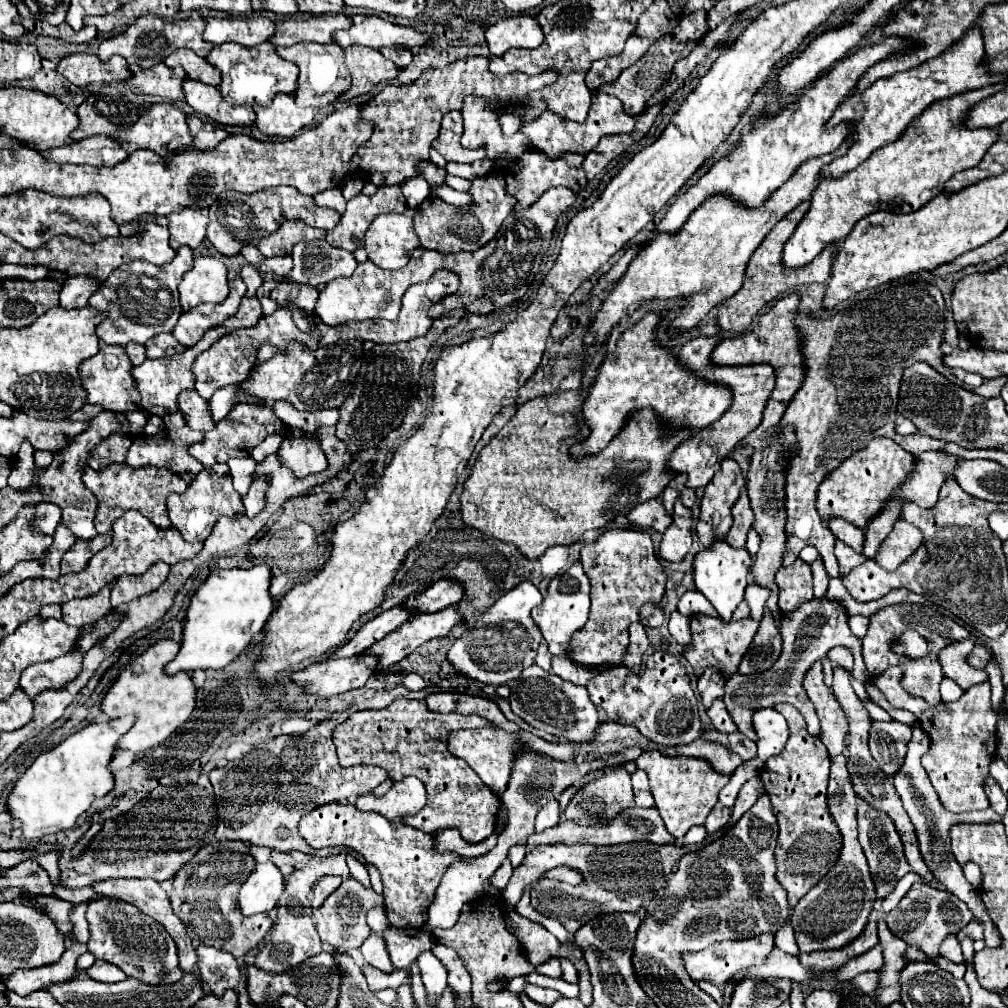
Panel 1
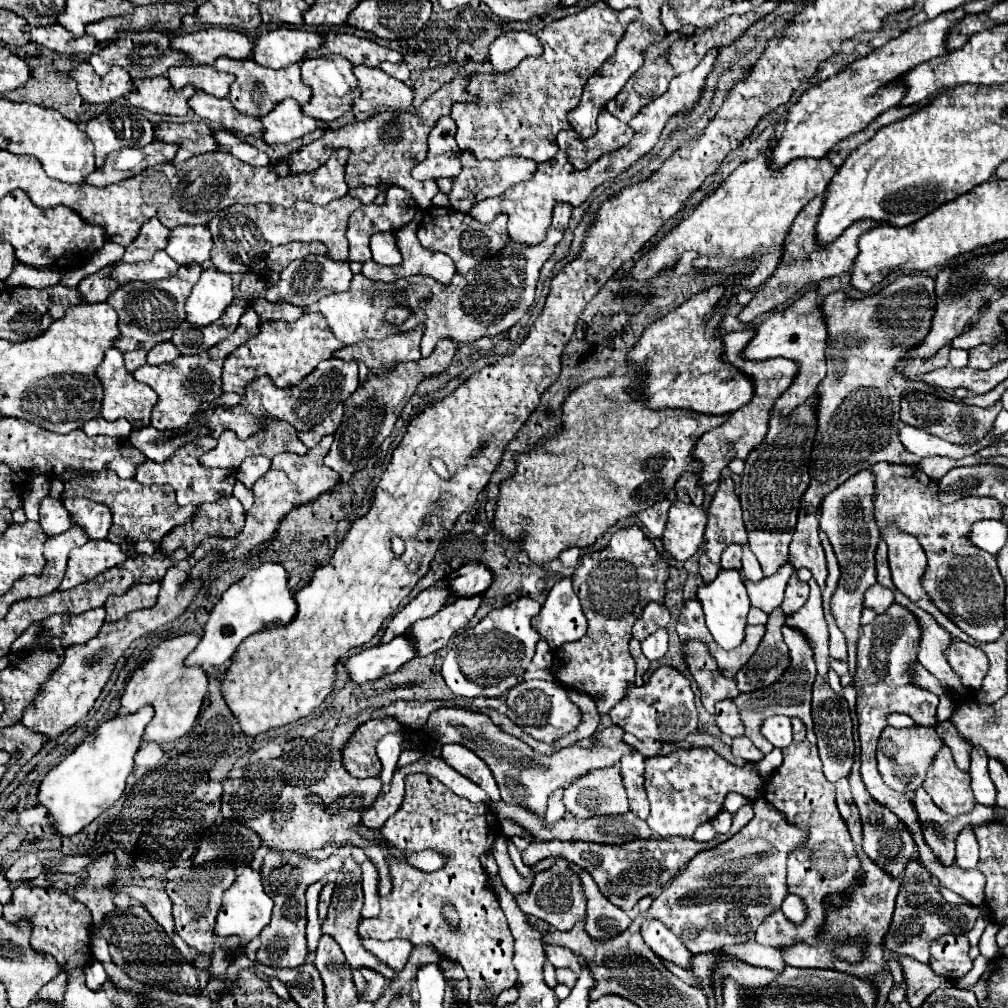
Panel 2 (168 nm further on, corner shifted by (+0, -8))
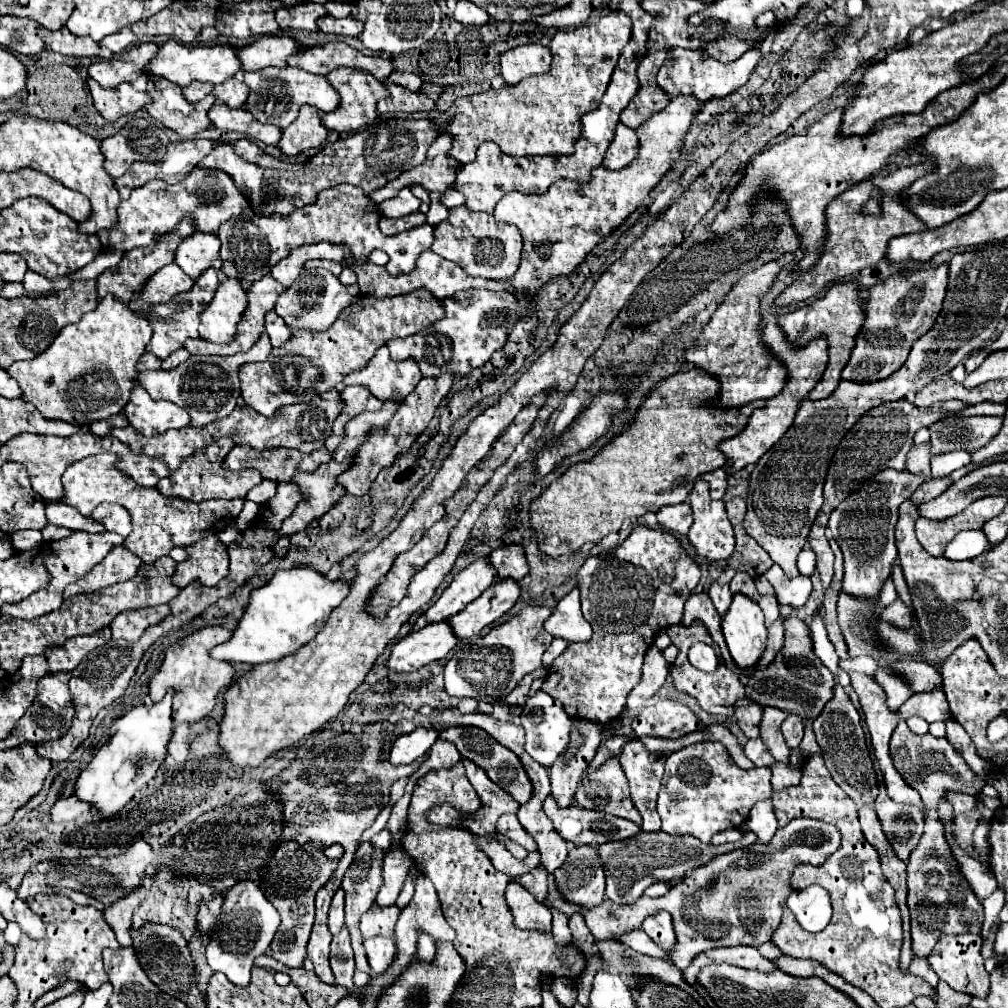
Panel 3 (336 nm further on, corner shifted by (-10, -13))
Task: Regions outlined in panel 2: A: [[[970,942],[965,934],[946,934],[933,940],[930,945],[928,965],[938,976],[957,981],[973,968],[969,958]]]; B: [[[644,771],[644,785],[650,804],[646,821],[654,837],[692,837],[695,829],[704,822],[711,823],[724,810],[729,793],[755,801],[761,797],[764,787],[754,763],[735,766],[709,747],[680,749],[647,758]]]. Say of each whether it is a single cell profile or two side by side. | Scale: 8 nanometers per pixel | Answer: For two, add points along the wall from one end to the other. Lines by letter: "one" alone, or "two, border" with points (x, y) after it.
A: one
B: one

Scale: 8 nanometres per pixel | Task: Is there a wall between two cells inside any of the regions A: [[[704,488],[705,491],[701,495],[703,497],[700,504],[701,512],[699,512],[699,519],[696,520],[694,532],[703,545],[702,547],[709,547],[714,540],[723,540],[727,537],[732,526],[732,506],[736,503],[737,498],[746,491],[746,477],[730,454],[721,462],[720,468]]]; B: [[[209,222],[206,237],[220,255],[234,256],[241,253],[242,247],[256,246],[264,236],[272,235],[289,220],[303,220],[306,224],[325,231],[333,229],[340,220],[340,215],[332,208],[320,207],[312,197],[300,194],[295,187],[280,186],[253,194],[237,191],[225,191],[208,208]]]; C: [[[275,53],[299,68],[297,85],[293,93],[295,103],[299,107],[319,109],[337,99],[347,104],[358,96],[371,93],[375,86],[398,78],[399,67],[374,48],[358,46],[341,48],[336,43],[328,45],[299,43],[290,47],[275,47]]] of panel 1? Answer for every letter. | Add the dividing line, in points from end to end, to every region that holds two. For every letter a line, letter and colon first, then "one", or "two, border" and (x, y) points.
A: one
B: one
C: two, border (344, 48), (343, 65), (349, 74), (350, 80), (349, 87), (338, 98)

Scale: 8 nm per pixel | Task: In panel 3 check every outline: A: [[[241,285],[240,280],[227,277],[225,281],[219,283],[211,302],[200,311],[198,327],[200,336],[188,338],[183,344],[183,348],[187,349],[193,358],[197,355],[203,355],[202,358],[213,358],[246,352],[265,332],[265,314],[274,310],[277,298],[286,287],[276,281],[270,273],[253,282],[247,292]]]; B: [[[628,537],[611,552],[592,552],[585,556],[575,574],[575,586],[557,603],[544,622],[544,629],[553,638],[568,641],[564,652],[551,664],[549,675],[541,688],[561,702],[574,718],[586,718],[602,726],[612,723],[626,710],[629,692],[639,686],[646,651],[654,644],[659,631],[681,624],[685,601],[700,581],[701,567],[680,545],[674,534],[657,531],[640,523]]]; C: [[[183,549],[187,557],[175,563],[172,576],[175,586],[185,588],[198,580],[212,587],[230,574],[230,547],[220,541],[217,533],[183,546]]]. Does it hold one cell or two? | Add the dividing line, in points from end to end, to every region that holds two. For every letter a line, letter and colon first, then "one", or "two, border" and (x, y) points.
A: two, border (246, 292), (246, 304), (230, 340), (212, 342), (199, 336)
B: two, border (576, 583), (582, 617), (591, 628), (591, 636), (586, 641), (569, 644)
C: one

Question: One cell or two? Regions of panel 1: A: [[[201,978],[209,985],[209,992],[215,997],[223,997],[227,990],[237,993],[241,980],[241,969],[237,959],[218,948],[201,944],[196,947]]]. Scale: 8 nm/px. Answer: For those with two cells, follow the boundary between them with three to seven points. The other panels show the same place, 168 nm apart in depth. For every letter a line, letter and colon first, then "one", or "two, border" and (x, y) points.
A: one

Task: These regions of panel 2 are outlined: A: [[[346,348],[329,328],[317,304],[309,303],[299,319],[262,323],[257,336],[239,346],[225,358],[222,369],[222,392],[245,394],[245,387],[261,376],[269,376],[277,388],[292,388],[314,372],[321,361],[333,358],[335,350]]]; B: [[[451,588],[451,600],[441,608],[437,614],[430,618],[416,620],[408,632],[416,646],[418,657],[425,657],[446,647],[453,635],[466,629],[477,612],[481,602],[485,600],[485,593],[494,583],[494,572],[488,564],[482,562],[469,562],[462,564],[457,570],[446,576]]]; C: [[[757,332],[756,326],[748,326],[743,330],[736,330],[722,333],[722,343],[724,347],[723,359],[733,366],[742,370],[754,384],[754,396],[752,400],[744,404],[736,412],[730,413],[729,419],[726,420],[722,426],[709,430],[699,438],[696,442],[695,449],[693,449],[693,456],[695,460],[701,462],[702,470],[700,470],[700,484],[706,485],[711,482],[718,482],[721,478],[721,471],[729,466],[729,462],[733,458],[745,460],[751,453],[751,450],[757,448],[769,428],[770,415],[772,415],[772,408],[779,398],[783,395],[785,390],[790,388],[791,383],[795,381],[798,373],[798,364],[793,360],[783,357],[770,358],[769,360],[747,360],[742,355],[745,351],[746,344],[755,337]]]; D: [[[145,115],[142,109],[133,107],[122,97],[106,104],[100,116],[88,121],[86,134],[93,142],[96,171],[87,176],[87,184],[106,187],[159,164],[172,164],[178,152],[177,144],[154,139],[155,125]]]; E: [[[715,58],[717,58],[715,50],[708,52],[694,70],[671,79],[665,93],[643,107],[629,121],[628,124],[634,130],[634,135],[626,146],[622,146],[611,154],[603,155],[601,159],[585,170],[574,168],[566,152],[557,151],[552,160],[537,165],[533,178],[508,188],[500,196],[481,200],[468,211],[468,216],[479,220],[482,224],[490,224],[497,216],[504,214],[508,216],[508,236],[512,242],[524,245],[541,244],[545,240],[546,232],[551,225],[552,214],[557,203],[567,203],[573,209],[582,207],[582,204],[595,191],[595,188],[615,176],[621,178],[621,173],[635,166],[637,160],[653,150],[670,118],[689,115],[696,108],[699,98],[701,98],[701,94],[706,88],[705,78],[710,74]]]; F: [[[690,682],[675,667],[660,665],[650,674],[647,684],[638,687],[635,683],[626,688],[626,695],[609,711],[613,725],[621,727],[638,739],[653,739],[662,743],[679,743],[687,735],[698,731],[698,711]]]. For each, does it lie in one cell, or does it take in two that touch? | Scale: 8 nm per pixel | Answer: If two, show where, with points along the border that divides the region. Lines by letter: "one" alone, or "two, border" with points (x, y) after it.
A: one
B: two, border (484, 594), (481, 592), (475, 595), (451, 599)
C: one
D: two, border (154, 141), (142, 147), (116, 149), (105, 158), (100, 167), (96, 167)
E: one
F: one

